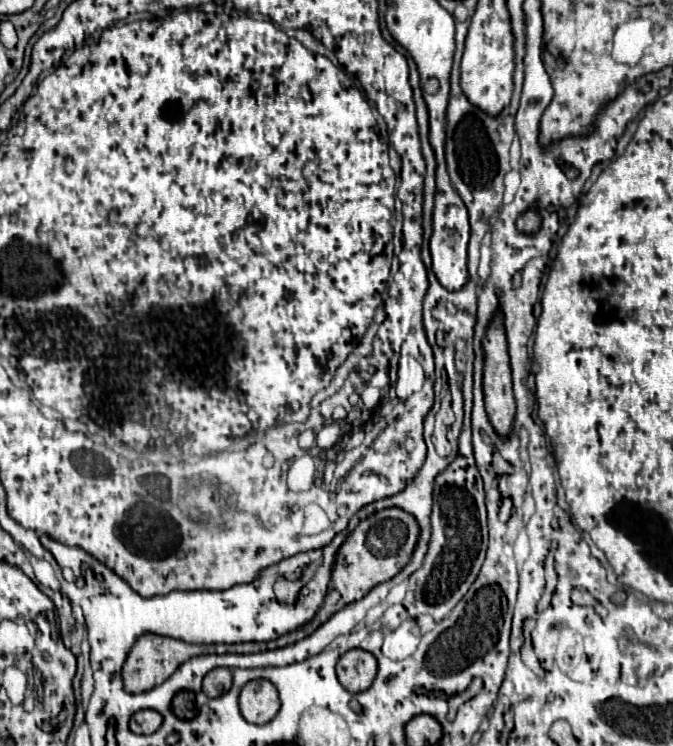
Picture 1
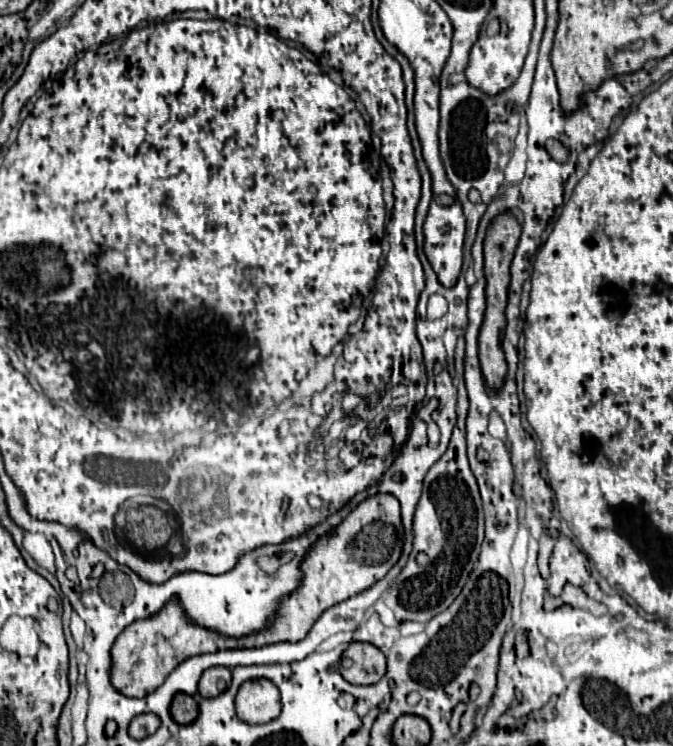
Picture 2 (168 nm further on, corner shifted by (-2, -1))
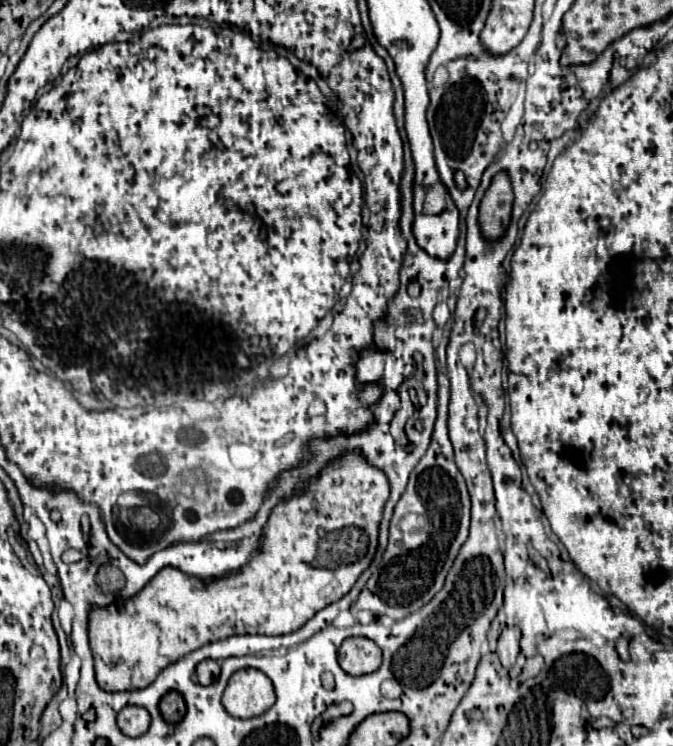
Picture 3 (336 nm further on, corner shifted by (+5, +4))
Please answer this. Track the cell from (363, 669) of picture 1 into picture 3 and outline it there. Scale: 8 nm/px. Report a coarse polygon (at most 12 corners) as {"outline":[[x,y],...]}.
{"outline":[[347,638],[337,650],[351,676],[381,666],[381,650],[369,638]]}

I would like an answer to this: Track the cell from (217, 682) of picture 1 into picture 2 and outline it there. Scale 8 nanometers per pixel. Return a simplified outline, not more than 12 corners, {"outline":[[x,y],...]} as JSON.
{"outline":[[210,667],[198,683],[202,697],[218,697],[230,685],[228,667]]}

